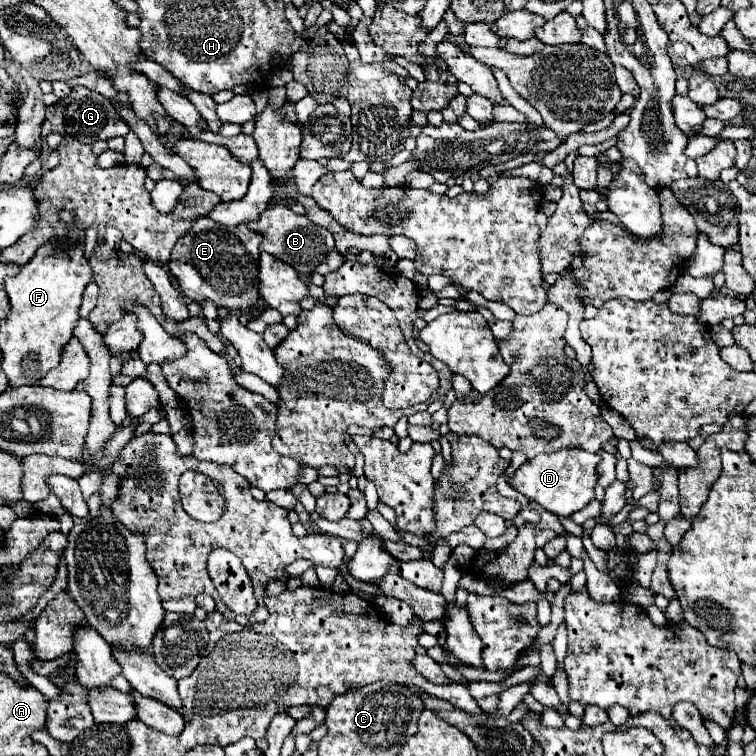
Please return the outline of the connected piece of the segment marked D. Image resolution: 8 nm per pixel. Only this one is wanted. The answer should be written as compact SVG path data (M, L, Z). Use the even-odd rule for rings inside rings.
M565 447L551 455L537 455L535 459L523 463L515 471L511 487L515 487L527 499L533 499L539 505L543 505L547 511L569 517L571 513L583 509L591 499L595 499L593 487L599 479L597 473L599 461L601 461L599 453L587 453L577 447Z

